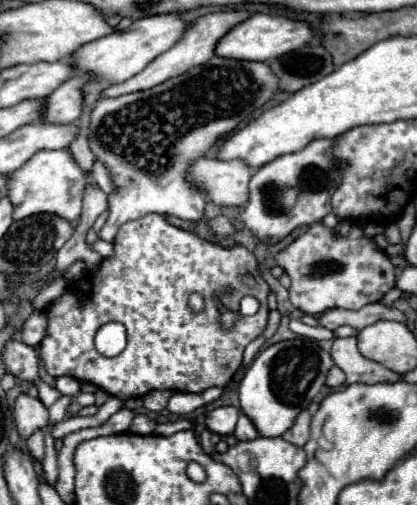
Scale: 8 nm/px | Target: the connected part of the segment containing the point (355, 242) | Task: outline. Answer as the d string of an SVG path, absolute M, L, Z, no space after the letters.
M315 223L277 255L277 265L291 277L291 303L309 315L321 315L335 307L357 311L381 301L395 287L395 269L389 257L375 247L373 239L363 237L361 227L353 227L347 237L333 237L331 229Z

